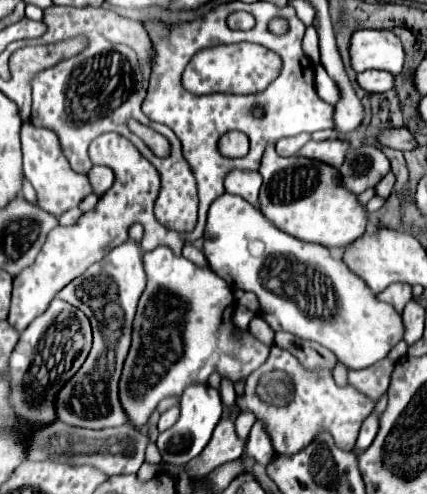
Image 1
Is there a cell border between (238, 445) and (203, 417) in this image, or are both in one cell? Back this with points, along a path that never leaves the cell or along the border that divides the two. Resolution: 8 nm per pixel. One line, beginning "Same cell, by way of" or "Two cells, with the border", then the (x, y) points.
Two cells, with the border (184, 467), (187, 463), (194, 460), (195, 457), (198, 457), (203, 452), (203, 449), (206, 449), (215, 427), (222, 420)

